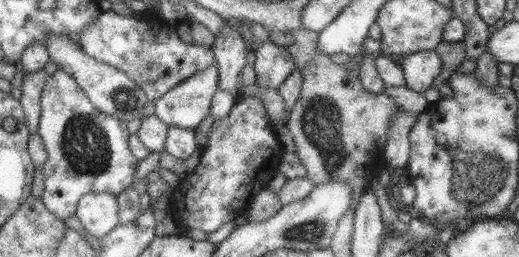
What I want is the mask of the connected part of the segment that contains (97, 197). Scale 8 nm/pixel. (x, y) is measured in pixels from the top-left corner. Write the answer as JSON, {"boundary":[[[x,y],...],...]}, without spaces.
{"boundary":[[[86,193],[79,200],[73,223],[83,226],[98,241],[117,226],[117,201],[112,193]]]}

